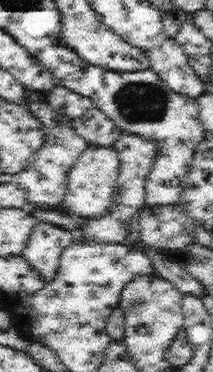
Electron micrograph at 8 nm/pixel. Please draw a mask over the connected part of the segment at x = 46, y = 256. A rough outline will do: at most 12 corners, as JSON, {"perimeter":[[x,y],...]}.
{"perimeter":[[39,221],[21,255],[50,281],[73,230]]}

